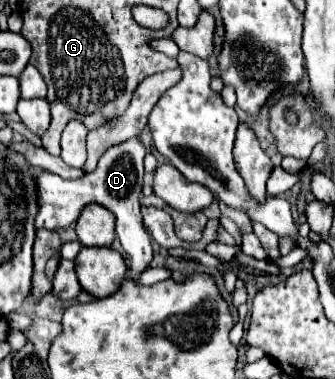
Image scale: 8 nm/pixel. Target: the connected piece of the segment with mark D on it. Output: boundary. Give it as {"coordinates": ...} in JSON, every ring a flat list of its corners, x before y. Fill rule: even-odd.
{"coordinates":[[128,139,120,145,110,147,98,161,96,171,88,173,82,179,66,181,52,173,40,173,36,175,38,185,38,203,40,211,36,217,36,229,48,229,58,231,74,223,80,215,80,211,90,205,98,203,106,209,110,209,116,215,116,235,122,243,124,253,130,261,130,279,140,279,140,275,148,269,148,265,154,259,152,251,152,237,148,235,142,215,140,215,140,195,142,195,142,177,144,177,144,155,146,149,140,143,140,139]]}

